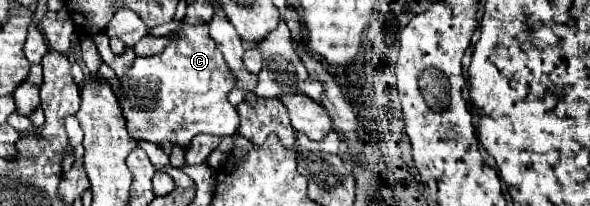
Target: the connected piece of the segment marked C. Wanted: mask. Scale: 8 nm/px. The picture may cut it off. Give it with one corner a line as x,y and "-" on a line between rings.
181,21
181,29
173,33
169,45
159,55
137,57
133,69
119,79
119,85
121,85
119,103
127,119
127,131
133,139
151,141
167,151
171,143
179,143
181,147
187,147
189,141
199,133
209,133
209,135
237,133
239,113
227,101
227,93
235,87
235,79
229,73
229,67
225,65
215,41
209,37
209,25
193,27

